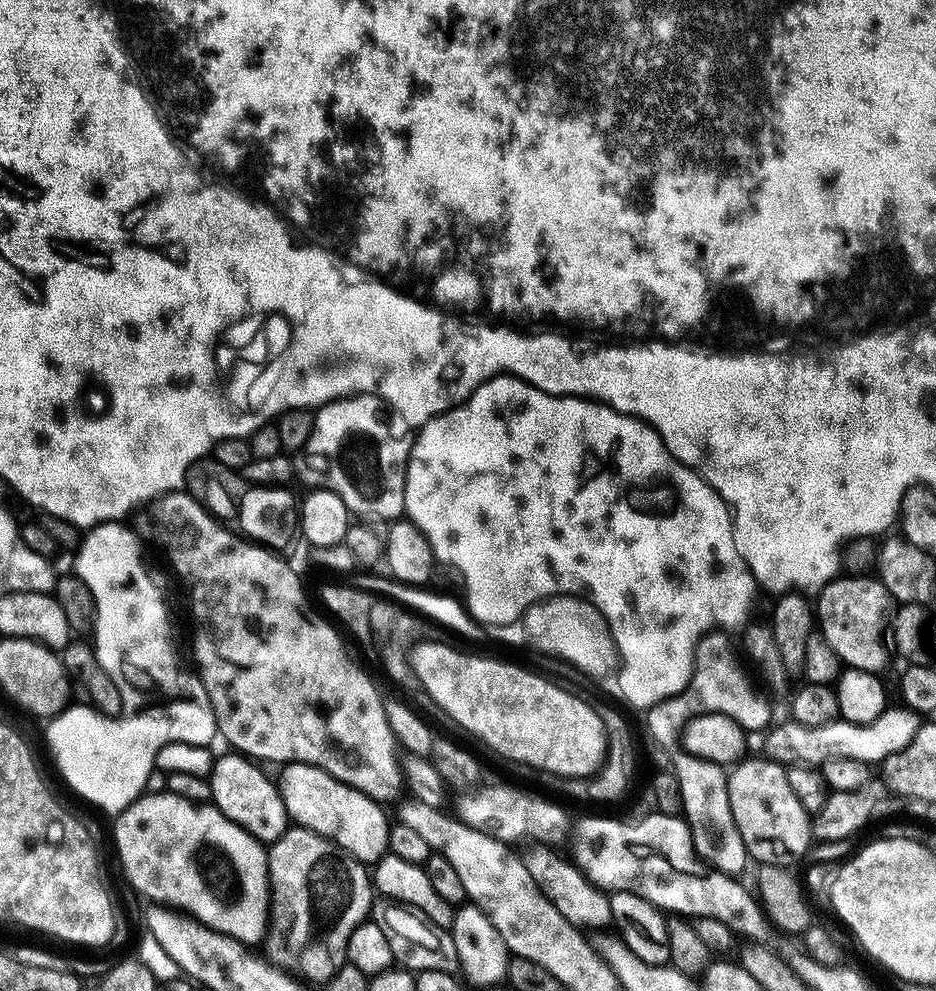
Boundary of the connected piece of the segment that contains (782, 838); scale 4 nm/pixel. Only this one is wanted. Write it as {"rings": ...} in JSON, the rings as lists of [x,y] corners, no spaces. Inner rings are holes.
{"rings":[[[767,758],[748,759],[741,759],[728,772],[728,797],[734,826],[738,826],[738,834],[742,834],[748,855],[757,865],[795,865],[795,860],[802,859],[808,847],[814,844],[810,813],[804,809],[802,802],[798,802],[794,790],[790,790],[785,765]]]}

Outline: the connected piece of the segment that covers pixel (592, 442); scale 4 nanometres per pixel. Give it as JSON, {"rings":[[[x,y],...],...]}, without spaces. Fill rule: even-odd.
{"rings":[[[501,374],[478,386],[478,390],[474,390],[463,404],[419,425],[417,432],[420,433],[415,433],[406,470],[404,511],[407,519],[416,524],[422,534],[426,534],[440,564],[452,564],[462,572],[462,592],[468,595],[466,609],[476,623],[512,620],[514,616],[512,646],[517,649],[533,648],[536,652],[565,660],[588,675],[612,698],[616,697],[616,684],[612,684],[612,676],[608,676],[608,672],[620,672],[620,668],[624,668],[626,698],[623,703],[627,707],[647,710],[684,691],[692,677],[696,644],[702,637],[713,630],[740,630],[749,623],[748,614],[752,610],[752,598],[758,593],[758,585],[742,554],[738,554],[738,546],[734,546],[732,509],[693,468],[675,460],[647,420],[619,412],[615,406],[603,402],[593,400],[590,404],[583,404],[568,396],[555,396],[521,380],[519,376]],[[588,596],[596,596],[596,604],[600,604],[600,608],[596,608]],[[616,648],[624,652],[624,660],[628,660],[628,664],[612,664],[612,656],[608,656],[608,652],[616,652]]]}

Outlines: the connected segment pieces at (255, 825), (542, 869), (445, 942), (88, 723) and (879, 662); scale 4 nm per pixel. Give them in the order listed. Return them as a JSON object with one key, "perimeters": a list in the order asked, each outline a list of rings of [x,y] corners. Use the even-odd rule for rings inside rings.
{"perimeters":[[[[243,754],[215,757],[212,765],[211,803],[226,818],[230,818],[242,830],[246,830],[255,840],[275,842],[290,826],[288,811],[280,797],[277,781],[263,772],[259,763],[253,762]]],[[[532,846],[529,849],[528,853],[523,853],[522,859],[526,870],[530,870],[530,878],[534,878],[544,897],[554,905],[558,914],[562,914],[562,918],[566,918],[566,922],[581,930],[611,925],[609,895],[589,882],[571,859],[563,860],[554,853],[557,851],[546,846]]],[[[377,899],[372,905],[370,920],[382,929],[382,935],[390,945],[392,959],[399,967],[413,974],[426,970],[455,973],[459,969],[460,959],[451,931],[434,926],[434,922],[430,922],[408,905],[397,904],[395,900]]],[[[101,522],[94,528],[87,529],[83,533],[82,539],[79,541],[76,553],[75,575],[82,578],[82,582],[86,582],[86,586],[90,586],[90,594],[94,598],[94,606],[96,607],[96,618],[94,621],[94,651],[98,662],[102,666],[102,670],[106,670],[106,674],[110,674],[110,678],[114,682],[114,686],[118,686],[118,694],[122,694],[122,702],[124,703],[124,712],[119,718],[115,716],[104,716],[97,712],[91,706],[83,706],[84,708],[75,708],[69,706],[64,709],[58,716],[53,716],[47,721],[48,724],[48,748],[52,751],[52,756],[56,759],[56,764],[60,767],[60,776],[81,796],[84,800],[89,800],[96,808],[101,808],[104,812],[112,812],[111,814],[119,814],[125,808],[129,808],[133,802],[141,796],[146,786],[146,778],[150,778],[150,774],[154,771],[156,763],[156,755],[158,750],[162,750],[162,746],[166,746],[170,742],[186,742],[187,744],[203,744],[211,745],[212,739],[217,739],[216,719],[214,718],[214,710],[210,706],[210,698],[206,692],[206,686],[200,681],[199,675],[191,667],[180,661],[180,656],[176,653],[176,648],[172,645],[172,620],[168,617],[168,604],[164,601],[164,592],[160,589],[160,584],[154,577],[148,573],[148,564],[144,561],[144,548],[140,545],[140,540],[136,537],[136,532],[132,528],[127,528],[124,522]]],[[[844,574],[819,589],[817,596],[820,597],[814,600],[814,620],[818,625],[819,635],[830,642],[830,650],[838,654],[841,665],[883,673],[883,668],[888,664],[886,625],[890,620],[890,597],[884,583],[872,574]]]]}

